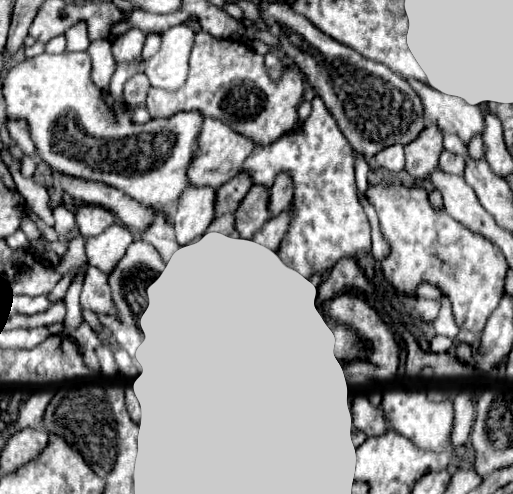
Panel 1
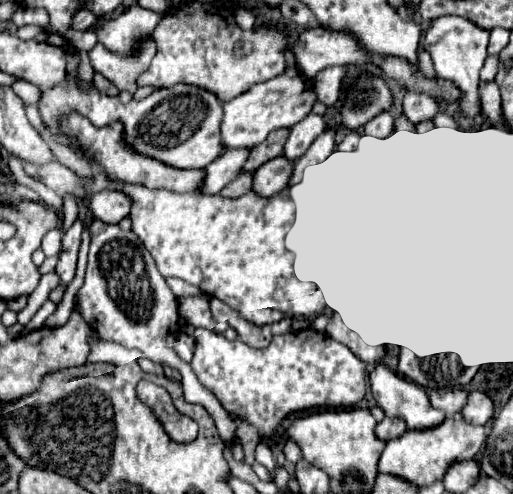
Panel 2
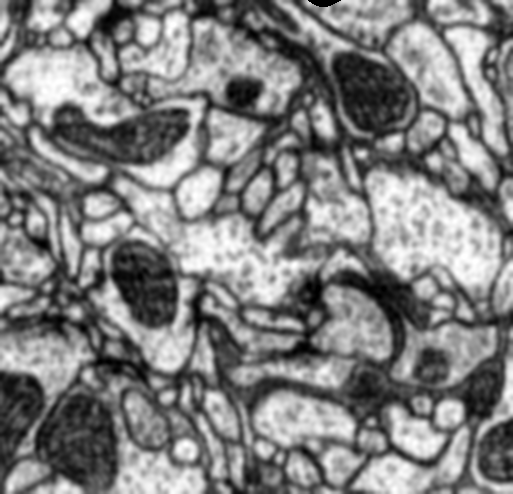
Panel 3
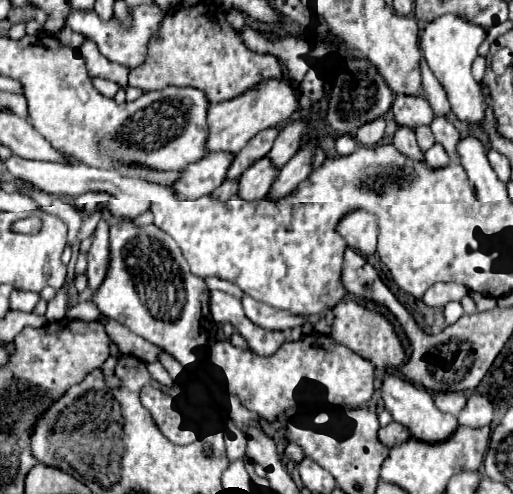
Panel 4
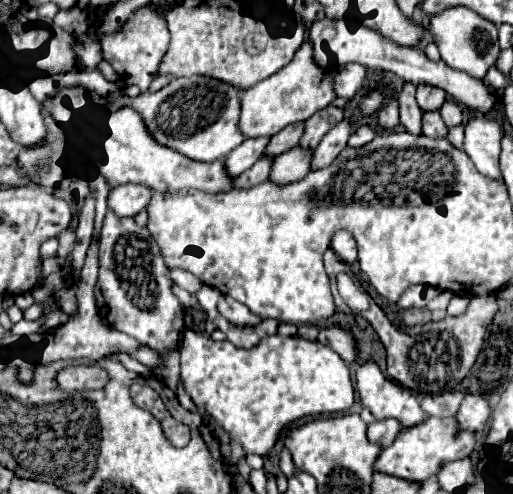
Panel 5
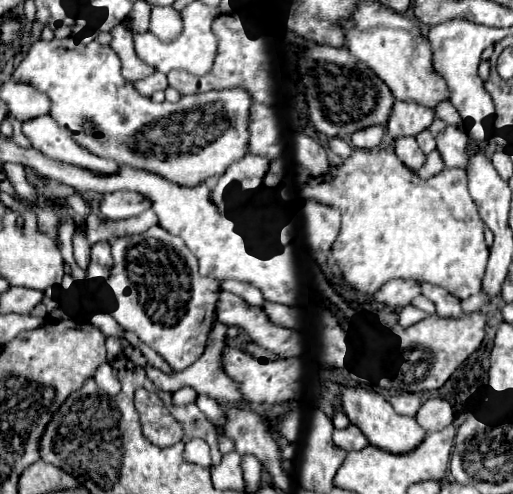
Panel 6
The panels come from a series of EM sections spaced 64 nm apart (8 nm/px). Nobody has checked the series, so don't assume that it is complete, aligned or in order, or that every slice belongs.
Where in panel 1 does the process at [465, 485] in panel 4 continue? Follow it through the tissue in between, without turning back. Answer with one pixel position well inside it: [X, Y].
[430, 489]

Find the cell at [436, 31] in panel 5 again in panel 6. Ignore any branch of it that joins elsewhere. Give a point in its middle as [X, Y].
[458, 45]

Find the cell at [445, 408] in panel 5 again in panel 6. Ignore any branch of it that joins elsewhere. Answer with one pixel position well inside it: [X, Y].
[406, 404]

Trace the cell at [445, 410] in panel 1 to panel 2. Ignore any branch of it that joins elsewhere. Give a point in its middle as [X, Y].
[399, 399]

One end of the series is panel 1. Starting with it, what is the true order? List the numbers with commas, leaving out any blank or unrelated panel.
1, 3, 6, 4, 2, 5

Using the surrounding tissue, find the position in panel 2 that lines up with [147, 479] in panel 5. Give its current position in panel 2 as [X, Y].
[157, 475]

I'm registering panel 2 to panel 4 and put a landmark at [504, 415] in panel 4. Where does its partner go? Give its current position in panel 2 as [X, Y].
[497, 412]

